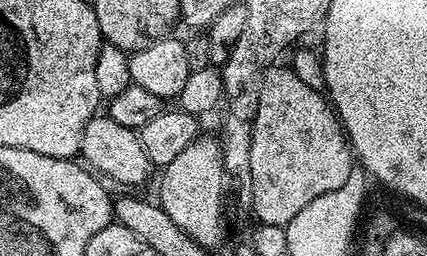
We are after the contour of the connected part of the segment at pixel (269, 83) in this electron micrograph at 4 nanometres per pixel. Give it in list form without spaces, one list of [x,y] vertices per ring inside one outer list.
[[[277,63],[271,69],[265,71],[265,78],[262,79],[261,95],[258,98],[258,111],[254,115],[254,143],[250,143],[250,175],[252,176],[252,203],[251,212],[256,212],[256,221],[261,225],[282,225],[286,226],[304,207],[309,206],[320,195],[326,195],[343,187],[350,176],[354,164],[352,146],[348,143],[348,137],[340,125],[340,119],[332,108],[327,96],[324,93],[314,91],[314,87],[306,87],[298,75],[290,67],[283,69],[283,64]]]

